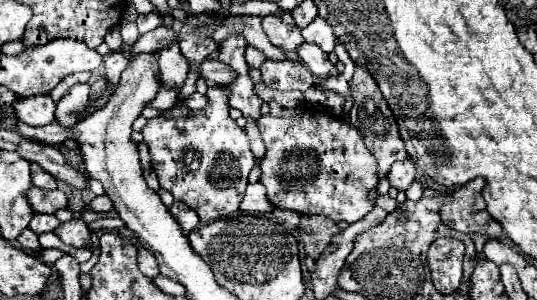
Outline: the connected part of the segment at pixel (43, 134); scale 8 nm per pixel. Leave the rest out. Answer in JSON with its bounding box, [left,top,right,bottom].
[18,122,62,144]

